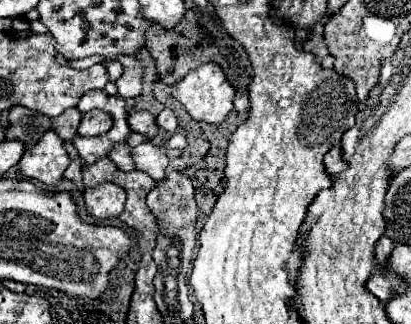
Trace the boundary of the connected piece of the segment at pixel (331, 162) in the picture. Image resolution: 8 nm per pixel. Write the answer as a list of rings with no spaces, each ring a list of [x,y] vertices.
[[[339,145],[331,147],[331,151],[325,155],[323,163],[325,163],[325,169],[327,169],[329,175],[337,175],[337,173],[345,171],[345,161],[341,157],[341,147]]]

